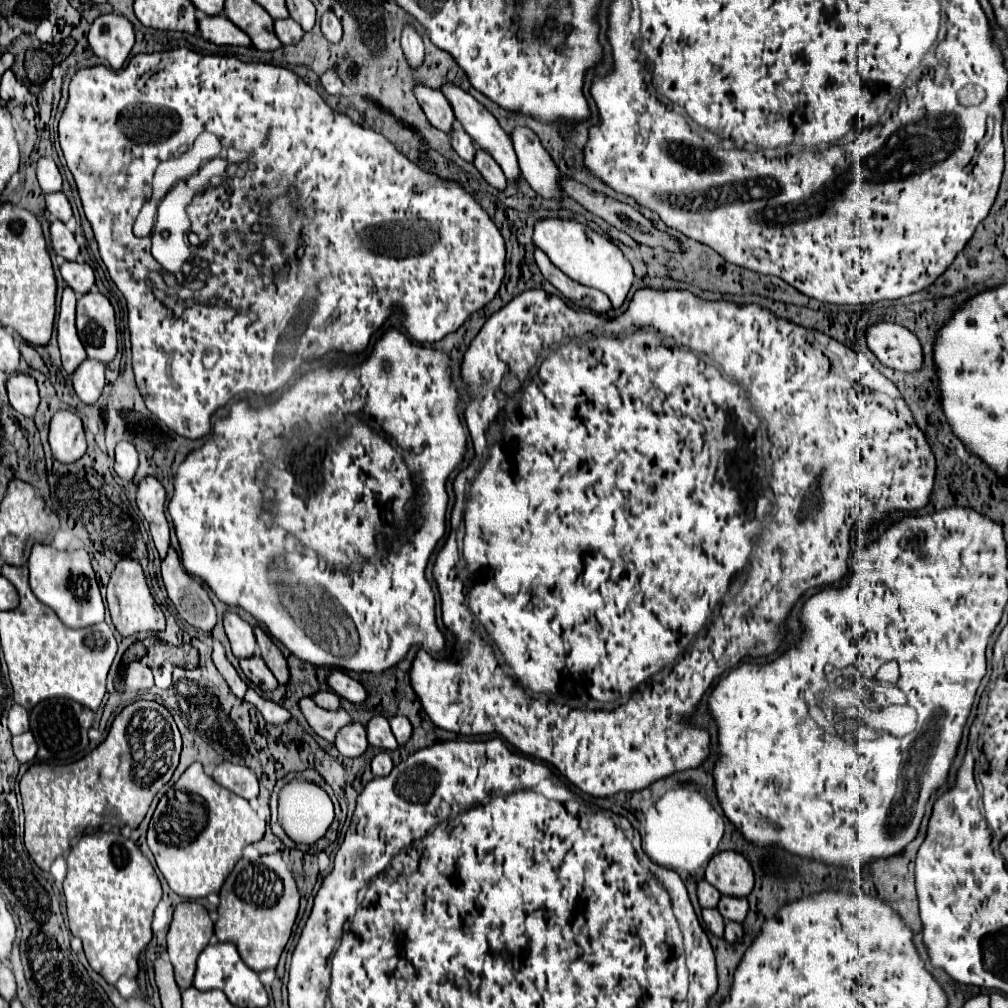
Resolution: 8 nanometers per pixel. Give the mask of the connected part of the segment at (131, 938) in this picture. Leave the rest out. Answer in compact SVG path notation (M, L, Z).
M96 832L82 836L80 842L68 854L64 896L70 932L82 940L90 966L110 984L116 984L120 976L134 978L138 974L138 954L152 938L152 912L162 898L160 880L148 858L138 850L138 846L130 838L124 838L122 834L114 832Z

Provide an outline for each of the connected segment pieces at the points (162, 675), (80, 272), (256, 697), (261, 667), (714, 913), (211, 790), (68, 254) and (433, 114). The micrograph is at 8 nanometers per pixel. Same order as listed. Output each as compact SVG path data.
M164 663L158 671L154 673L155 685L160 689L166 689L172 684L173 665Z
M64 262L60 266L60 274L66 280L66 284L76 292L76 296L82 296L82 294L90 292L90 288L94 286L94 272L88 264Z
M248 688L244 700L250 702L250 704L254 704L254 706L260 710L260 714L262 714L270 724L284 724L284 722L288 722L288 718L290 718L290 712L288 712L286 708L282 708L280 704L276 704L276 702L272 702L272 700L266 700L266 698L264 698L262 694L258 694L254 688Z
M258 654L240 660L240 668L242 668L242 672L246 674L246 678L248 678L254 686L258 686L260 690L270 692L270 690L274 690L274 688L278 686L274 674L268 670L268 666L262 662L262 658L260 658Z
M704 908L702 910L702 920L708 926L708 930L714 936L722 936L724 934L724 918L720 916L720 912L716 908Z
M194 762L160 798L148 826L148 846L168 886L184 898L198 900L220 892L226 876L242 858L242 848L262 840L264 828L266 822L244 798L216 784L204 774L202 764Z
M54 220L50 224L50 242L58 256L62 256L64 260L76 260L78 244L74 240L74 234L60 220Z
M416 84L414 96L416 96L416 100L420 100L420 108L428 116L430 124L440 128L442 132L450 132L452 122L454 122L454 112L452 112L448 100L442 96L442 92L428 88L424 84Z

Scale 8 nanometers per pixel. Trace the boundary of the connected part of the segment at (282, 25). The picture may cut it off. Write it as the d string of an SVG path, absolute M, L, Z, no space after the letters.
M284 18L284 20L276 20L274 22L274 32L278 36L278 40L286 46L286 44L294 44L302 38L304 30L292 20L292 18Z

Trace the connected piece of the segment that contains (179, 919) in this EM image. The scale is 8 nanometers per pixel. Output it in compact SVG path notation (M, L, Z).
M188 900L188 902L182 902L176 906L174 920L168 930L168 956L174 966L176 984L180 986L180 990L186 990L192 986L194 972L196 972L196 960L198 960L200 952L206 948L206 944L210 942L212 934L214 934L214 924L208 916L208 910L202 904Z

